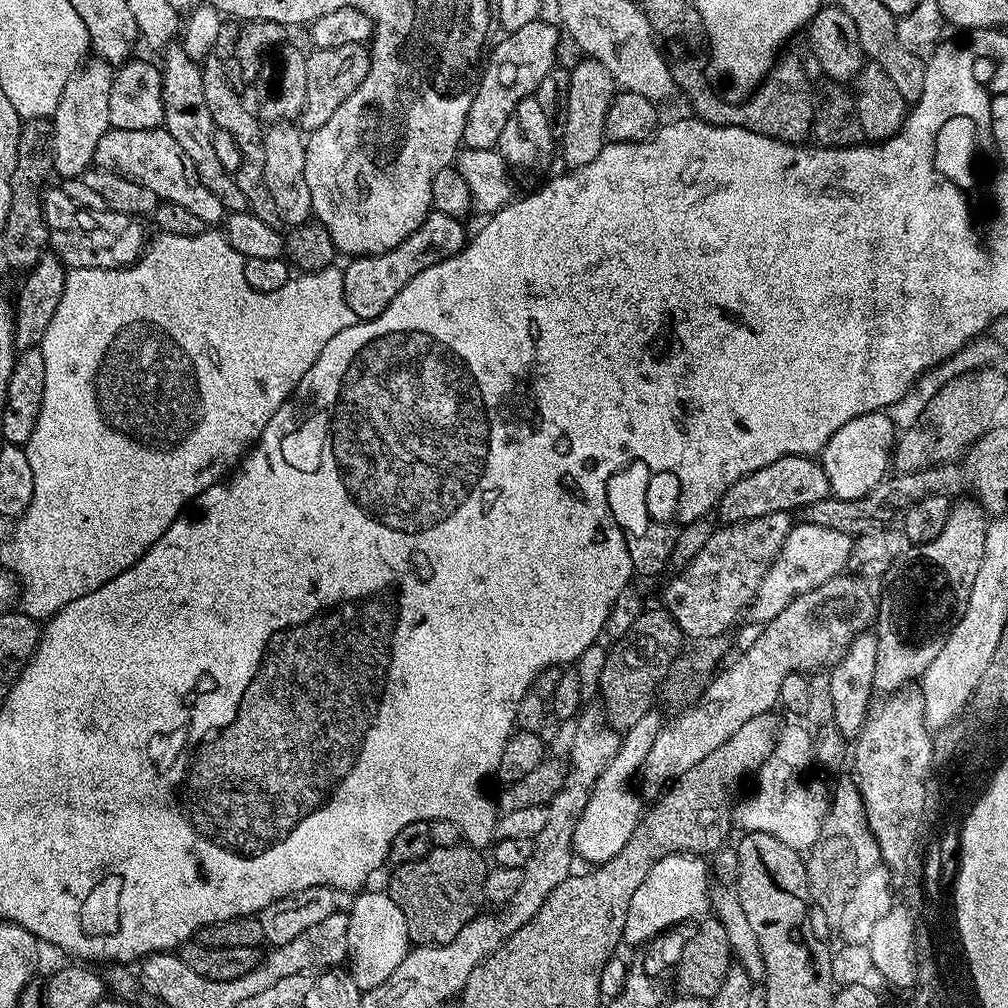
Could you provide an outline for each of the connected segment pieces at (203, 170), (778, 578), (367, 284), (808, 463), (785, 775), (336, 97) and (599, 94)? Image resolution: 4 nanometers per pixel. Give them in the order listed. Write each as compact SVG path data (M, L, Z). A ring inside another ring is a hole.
M172 42L163 49L164 64L160 68L162 78L162 102L164 103L163 127L168 129L170 138L182 146L182 154L196 164L198 178L218 197L218 202L228 212L247 212L246 194L238 190L233 173L227 172L214 154L214 134L217 127L210 118L210 106L202 94L202 68L186 54L183 43Z
M797 523L758 586L750 605L751 619L767 622L778 618L782 610L794 602L794 598L815 588L820 589L823 584L841 575L848 568L853 541L853 537L842 534L842 530L826 530L826 526Z
M432 210L408 238L398 242L398 246L394 246L394 250L386 250L382 254L373 256L351 257L347 261L348 265L343 265L342 271L344 273L344 301L352 311L353 317L357 321L378 318L378 314L382 314L382 310L386 310L386 306L390 306L390 302L394 302L394 298L400 293L402 286L406 286L406 282L410 282L410 278L422 274L422 270L426 270L446 258L459 256L460 251L470 239L470 232L464 229L464 223L465 221L459 216L447 216Z
M783 456L770 466L762 466L762 470L754 470L738 478L738 482L734 482L734 486L722 494L718 505L719 523L736 524L739 520L762 518L775 512L792 514L829 494L828 479L819 459L810 456Z
M797 726L788 728L776 737L776 747L766 758L766 762L755 773L756 789L741 802L735 805L732 812L732 823L741 833L761 832L770 834L770 838L778 838L778 842L786 842L786 846L797 850L810 850L820 839L820 831L824 825L824 815L830 803L826 795L816 797L804 785L804 771L813 767L812 739L807 728Z
M351 44L350 46L330 46L316 48L307 53L306 62L306 100L304 110L298 117L298 124L305 133L317 132L326 122L330 122L334 110L362 86L372 61L371 51L365 45Z
M580 58L569 71L568 94L562 105L564 114L564 133L558 136L558 152L564 155L569 169L581 168L594 158L604 148L606 137L604 127L606 126L606 110L610 110L610 102L616 97L618 89L610 70L602 66L602 62Z

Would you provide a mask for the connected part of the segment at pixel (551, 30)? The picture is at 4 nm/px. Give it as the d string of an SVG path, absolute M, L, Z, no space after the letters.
M541 18L526 22L526 26L507 33L503 37L505 40L491 45L478 76L474 102L470 102L462 141L464 148L496 148L502 129L506 127L506 118L510 118L510 110L533 95L542 78L557 63L556 47L560 44L562 32L555 23L547 24L546 20Z

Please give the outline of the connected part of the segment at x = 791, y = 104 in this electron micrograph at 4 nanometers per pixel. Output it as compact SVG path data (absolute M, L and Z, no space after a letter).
M794 54L779 57L760 86L747 100L738 104L725 100L710 83L705 69L696 68L694 61L680 60L677 64L673 63L671 69L676 91L681 97L684 95L685 102L692 107L691 115L695 119L714 126L738 126L751 133L788 143L803 143L811 135L816 105L814 88Z

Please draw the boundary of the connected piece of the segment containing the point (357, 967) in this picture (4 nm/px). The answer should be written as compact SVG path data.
M364 890L355 897L348 913L348 959L347 971L360 987L361 993L371 993L374 986L382 986L398 966L402 966L402 958L406 958L410 947L406 930L406 914L398 910L398 902L388 895L387 891L368 892Z

